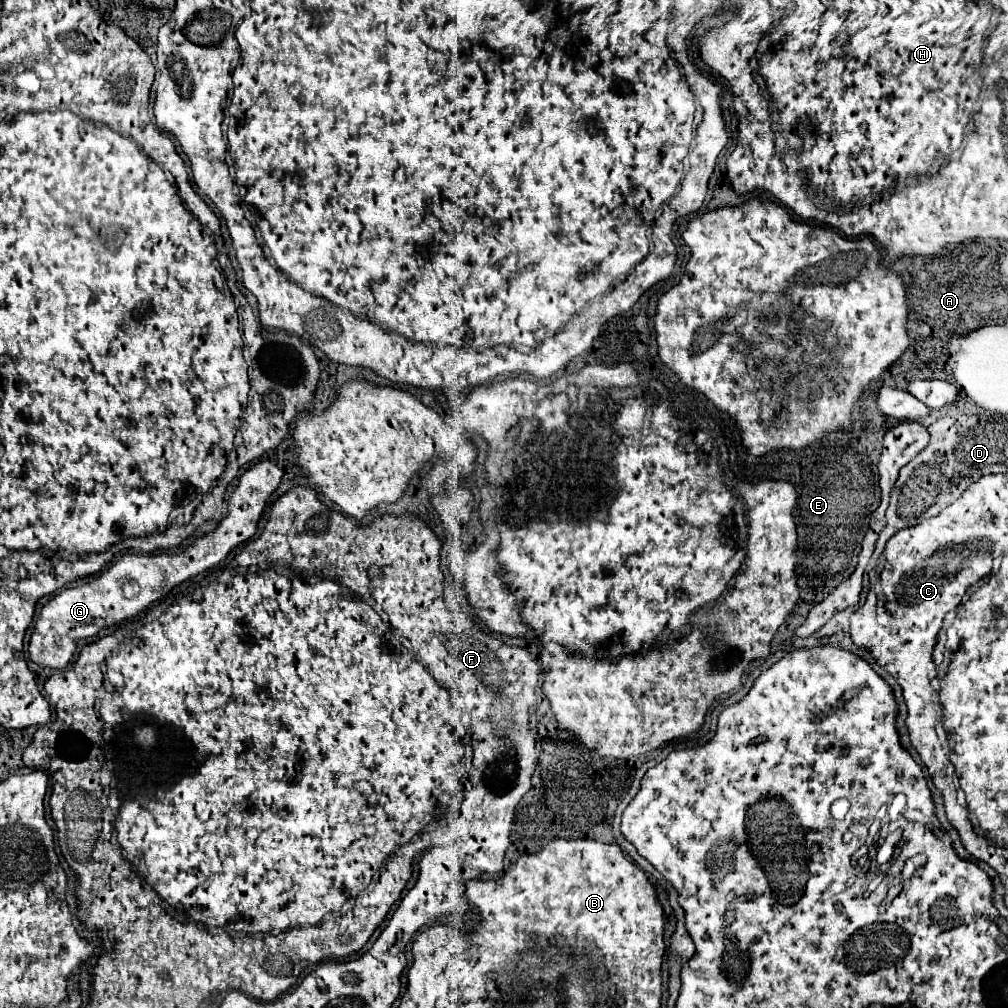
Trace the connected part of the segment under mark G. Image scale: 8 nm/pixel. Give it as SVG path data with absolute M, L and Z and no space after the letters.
M262 459L260 463L244 471L244 475L240 477L238 487L228 499L228 515L218 523L218 527L206 537L200 537L194 545L190 545L182 553L174 553L174 555L170 553L148 553L148 555L126 553L116 563L112 563L108 569L104 569L96 579L84 585L68 587L60 591L56 597L52 597L42 607L40 617L34 623L32 643L28 643L30 659L42 667L52 667L52 669L66 667L80 639L94 637L102 629L108 629L124 619L138 615L150 603L156 603L166 593L170 593L172 587L224 561L226 555L236 545L244 543L256 533L256 527L266 509L266 503L270 495L278 489L282 475L284 471L276 463Z

